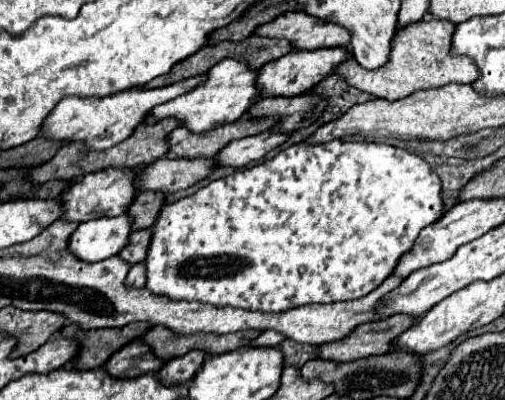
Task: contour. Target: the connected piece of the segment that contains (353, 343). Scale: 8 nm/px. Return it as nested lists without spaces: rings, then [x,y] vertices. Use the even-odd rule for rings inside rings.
[[[393,315],[387,319],[377,319],[377,321],[359,325],[357,329],[353,329],[353,333],[349,333],[341,341],[331,341],[331,343],[319,345],[317,355],[321,359],[337,361],[337,363],[355,361],[355,359],[369,357],[369,355],[383,355],[391,349],[391,341],[399,333],[409,329],[411,323],[413,323],[413,317]],[[335,355],[339,355],[339,357],[335,357]],[[329,357],[333,357],[333,359],[329,359]]]

